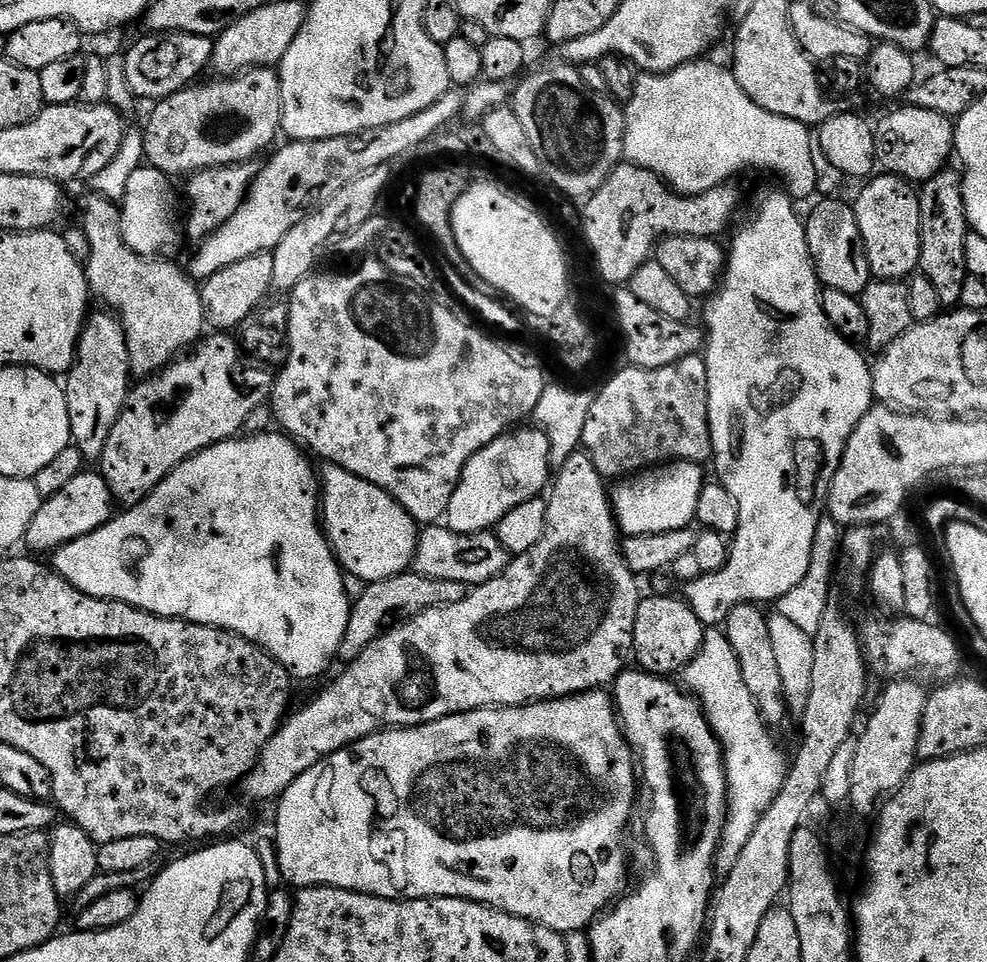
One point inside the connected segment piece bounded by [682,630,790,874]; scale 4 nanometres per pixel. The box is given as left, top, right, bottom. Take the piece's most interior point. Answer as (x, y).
(755, 766)

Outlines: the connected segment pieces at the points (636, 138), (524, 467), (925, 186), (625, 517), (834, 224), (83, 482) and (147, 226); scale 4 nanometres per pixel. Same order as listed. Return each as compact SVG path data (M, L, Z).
M701 58L691 64L683 64L673 72L644 74L637 79L634 98L626 104L624 160L650 170L682 196L697 196L706 190L714 190L747 168L765 168L768 172L784 176L783 187L793 201L811 201L817 190L810 151L814 136L808 132L811 132L809 125L762 110L762 106L758 106L742 86L738 86L731 70L725 65L723 68L720 64L711 64L708 58Z
M528 426L505 432L490 442L490 446L478 450L470 462L466 462L458 486L450 498L446 513L447 528L458 534L495 529L496 523L510 514L514 506L537 499L543 493L540 491L549 487L554 465L548 436L535 426L524 427Z
M945 167L944 171L934 174L934 178L923 181L920 193L920 237L922 246L920 247L919 271L930 282L934 282L934 287L941 305L945 309L952 310L959 305L962 296L962 282L966 282L968 277L968 267L966 266L966 234L970 230L966 206L964 205L964 182L961 173L955 167Z
M673 460L671 464L661 464L621 479L610 492L617 528L624 536L637 536L689 527L696 519L698 498L706 483L704 471L699 464Z
M824 198L811 205L812 213L806 216L804 229L810 258L816 267L816 277L824 288L842 290L842 294L859 297L862 290L873 279L872 271L866 258L862 234L858 230L856 209L841 198Z
M82 471L64 489L58 490L58 494L47 497L41 503L38 514L34 514L30 527L26 529L22 541L23 547L28 547L27 551L32 554L40 554L36 552L55 553L56 549L90 534L108 523L114 516L112 508L114 509L112 495L106 482L100 477L99 471Z
M141 166L130 175L126 192L120 208L120 233L130 246L140 256L149 258L172 258L179 250L180 243L185 243L186 228L182 223L182 200L176 197L173 177L162 170L151 166Z

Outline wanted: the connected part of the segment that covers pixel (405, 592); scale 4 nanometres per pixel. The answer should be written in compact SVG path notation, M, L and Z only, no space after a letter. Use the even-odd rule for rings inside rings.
M411 570L403 572L400 576L367 585L365 593L352 604L346 634L342 634L339 659L341 661L344 659L344 662L358 659L385 632L406 623L407 620L412 620L418 614L431 608L454 606L454 602L462 602L462 598L466 598L469 591L469 585L462 582L426 578Z

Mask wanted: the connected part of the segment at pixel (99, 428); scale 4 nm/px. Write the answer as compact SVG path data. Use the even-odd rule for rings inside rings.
M93 311L84 321L80 344L76 348L76 362L64 384L72 444L88 462L99 461L102 450L106 450L106 438L110 438L110 430L114 430L114 422L118 422L122 414L130 391L128 380L132 376L124 327L111 311L103 311Z

